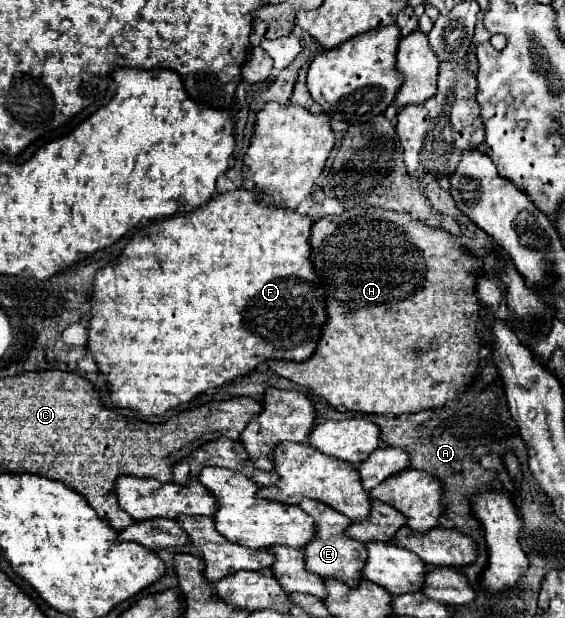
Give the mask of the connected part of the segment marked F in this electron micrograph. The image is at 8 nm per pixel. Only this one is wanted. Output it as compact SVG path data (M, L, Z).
M235 189L211 197L209 203L197 207L197 211L179 211L135 233L125 245L125 249L121 251L121 255L113 263L105 265L105 269L97 271L93 279L93 293L91 293L93 297L91 297L91 319L87 327L89 329L87 353L95 357L99 371L107 377L109 397L113 405L139 411L143 415L163 415L167 409L173 409L181 403L189 403L193 397L205 393L207 389L221 387L223 383L229 383L235 377L249 373L251 369L255 369L259 363L267 359L291 359L291 361L309 359L317 347L321 325L325 323L323 293L309 261L311 225L313 225L311 217L299 215L289 209L261 207L257 205L257 195L253 191Z

